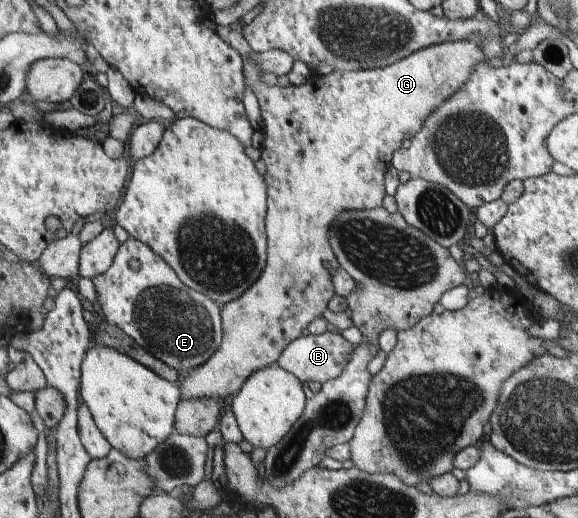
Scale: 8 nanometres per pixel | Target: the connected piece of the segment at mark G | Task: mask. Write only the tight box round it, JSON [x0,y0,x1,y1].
[178,37,486,400]

